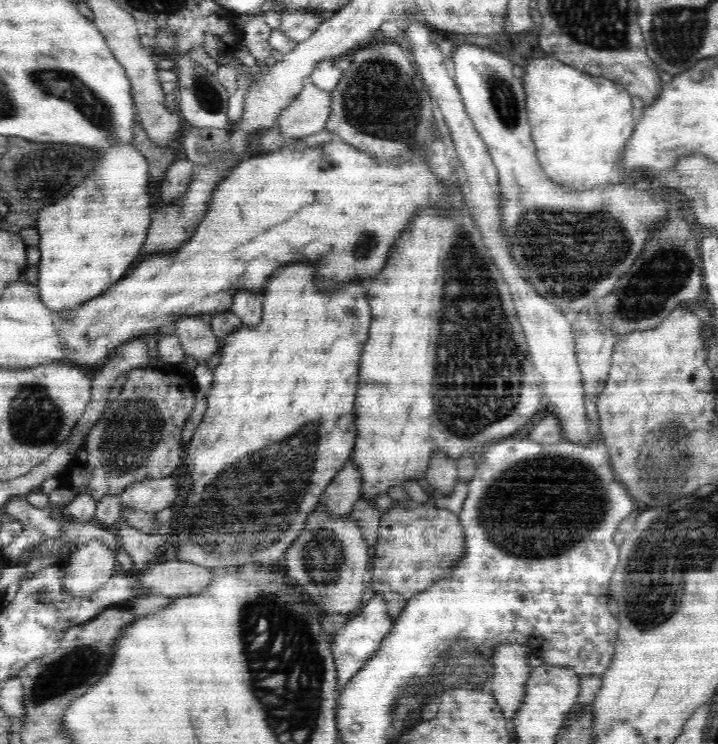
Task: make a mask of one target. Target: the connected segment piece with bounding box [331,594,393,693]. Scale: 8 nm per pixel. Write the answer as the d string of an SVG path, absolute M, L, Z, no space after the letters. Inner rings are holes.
M374 594L374 596L367 602L366 606L360 608L360 614L356 614L356 618L352 618L342 630L338 630L336 634L332 635L333 657L335 662L337 677L338 693L344 690L344 686L352 680L364 666L366 662L380 650L382 640L390 634L393 619L388 614L385 600L381 594Z

